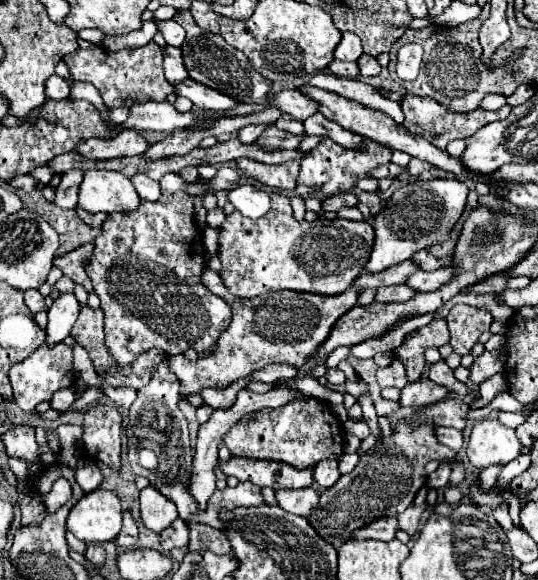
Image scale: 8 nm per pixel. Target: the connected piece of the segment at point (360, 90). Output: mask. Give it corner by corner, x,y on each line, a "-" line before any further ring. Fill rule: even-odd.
315,74
311,78
313,86
317,88
323,88
327,92
335,92
343,98
349,98
349,100
357,100
359,104
363,106
371,106
371,108
377,108
389,115
395,123
401,127
404,121
404,114
401,109
401,105
398,102
391,102
391,100
385,100
383,96
377,94
377,90
361,80
349,80
349,78
337,78
333,74
-
393,106
398,106
398,109
391,109

